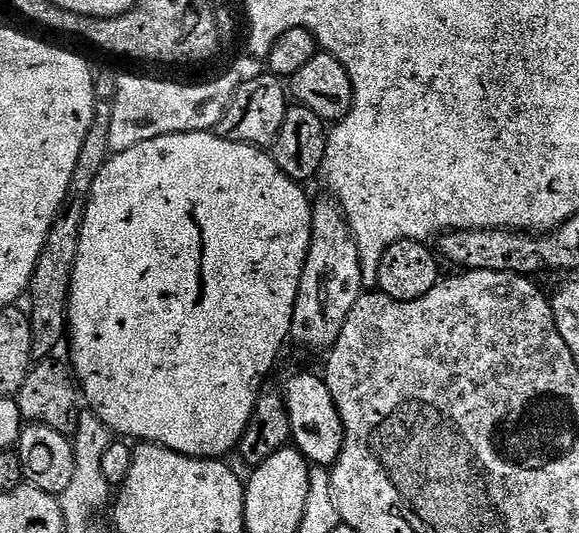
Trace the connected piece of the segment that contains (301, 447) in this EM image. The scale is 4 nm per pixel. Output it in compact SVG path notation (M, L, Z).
M294 374L286 382L284 389L286 411L290 417L290 437L296 449L306 457L306 461L315 467L333 467L342 451L342 421L338 415L336 404L328 392L323 379L314 374Z

